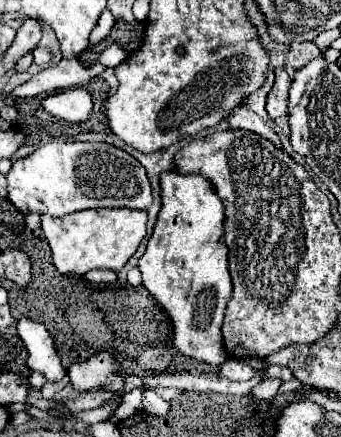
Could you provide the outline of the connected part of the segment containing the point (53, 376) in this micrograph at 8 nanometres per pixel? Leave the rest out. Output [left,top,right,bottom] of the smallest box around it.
[16,319,66,381]

